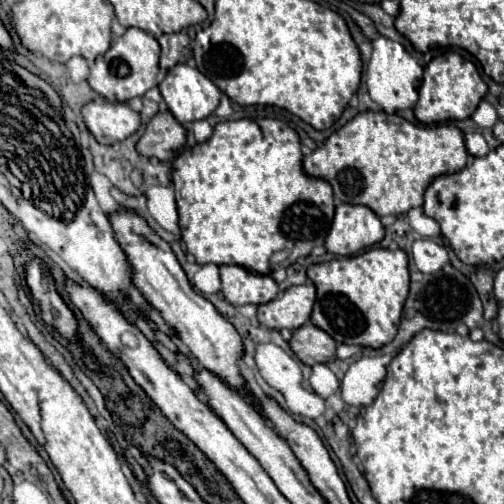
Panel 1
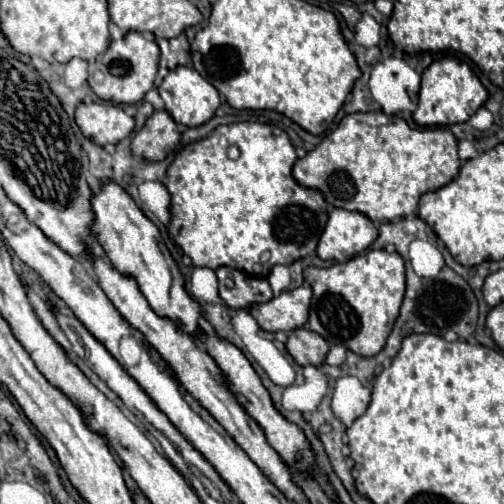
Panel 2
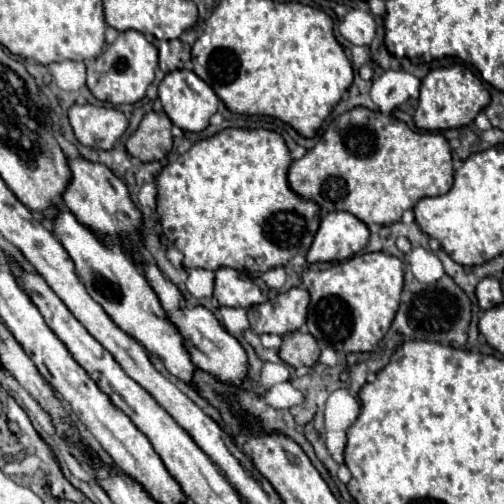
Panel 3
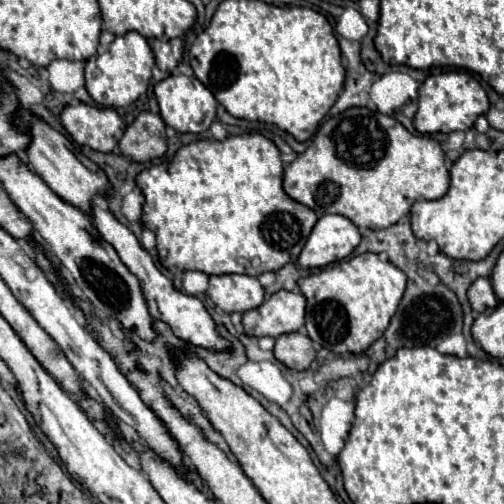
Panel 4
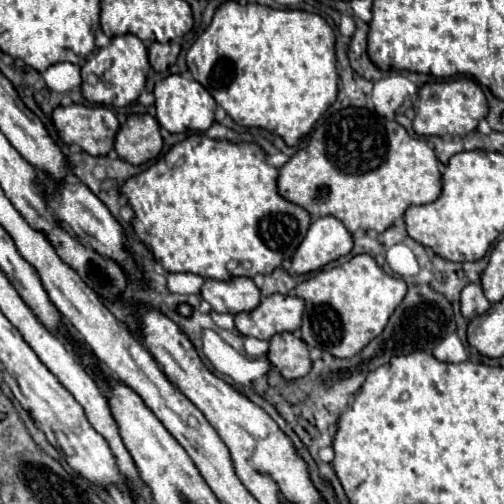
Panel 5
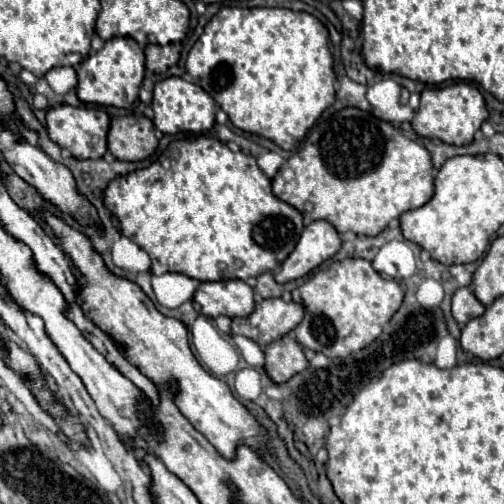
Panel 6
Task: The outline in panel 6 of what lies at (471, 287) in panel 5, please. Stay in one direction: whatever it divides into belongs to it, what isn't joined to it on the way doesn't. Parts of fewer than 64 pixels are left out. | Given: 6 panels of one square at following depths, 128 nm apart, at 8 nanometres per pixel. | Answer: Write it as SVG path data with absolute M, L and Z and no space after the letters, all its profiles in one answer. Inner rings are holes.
M458 288L452 296L452 316L458 322L458 326L468 324L472 318L478 318L484 314L484 306L474 298L470 288Z

